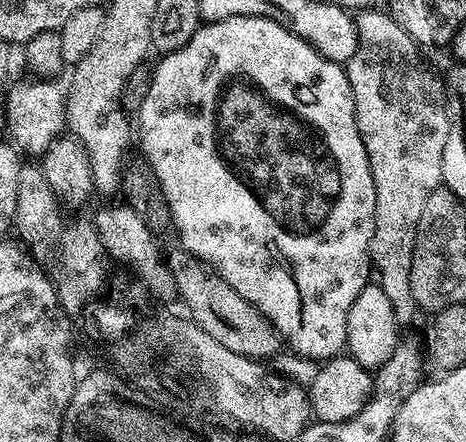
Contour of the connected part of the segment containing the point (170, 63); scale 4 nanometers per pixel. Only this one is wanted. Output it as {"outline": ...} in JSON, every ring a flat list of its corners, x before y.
{"outline":[[233,17,232,19,211,21,203,24,202,28,196,31,196,35,192,35,192,39,188,39,188,43,184,43,184,47,180,47,175,53,165,54,159,61,162,62,158,66,153,66,148,95,144,99,141,109,136,114,136,121,138,120,142,124,142,147,147,155,145,158,154,170,165,206,168,211,170,207,170,211,174,215,174,221,181,237,179,239,181,246,189,250,192,255,200,258,205,265,212,266,228,283,228,287,232,287,232,291,236,291,236,295,244,295,244,299,248,299,248,303,252,303,252,307,260,310,273,323,274,329,281,334,289,348,297,353,298,356,311,357,313,361,319,363,325,362,331,357,339,356,346,344,348,311,352,311,352,303,356,303,356,295,360,295,360,291,364,291,364,287,372,277,370,240,374,234,374,220,376,219,376,183,372,183,372,171,370,170,368,155,364,151,364,143,356,123,352,87,346,78,345,68,339,62,330,61,328,58,322,57,305,38,298,36,293,30,287,29,281,22,273,21,268,17]]}

